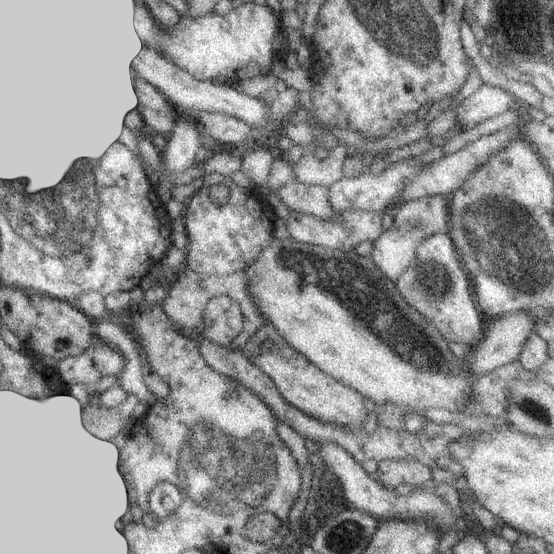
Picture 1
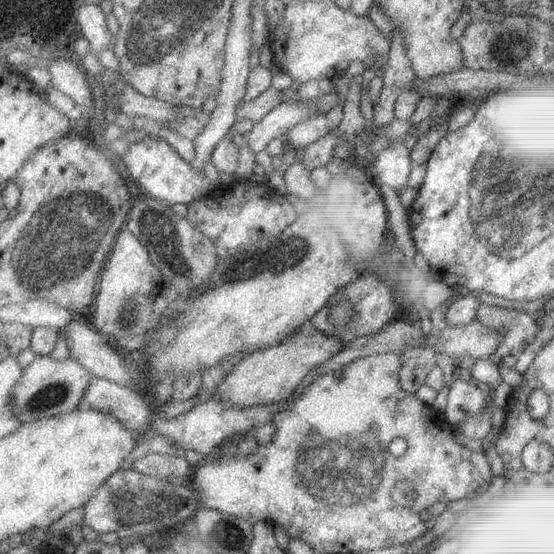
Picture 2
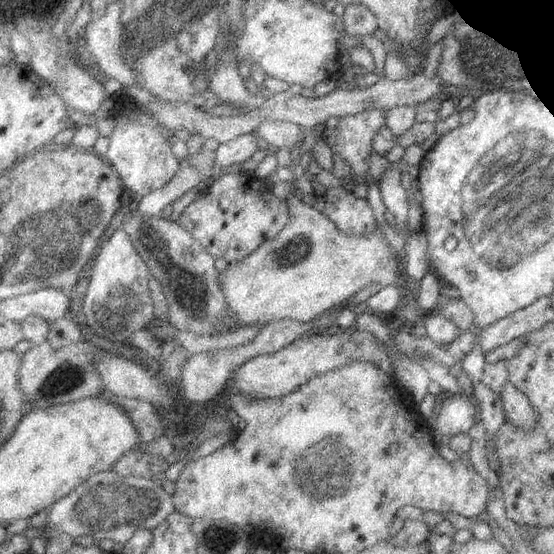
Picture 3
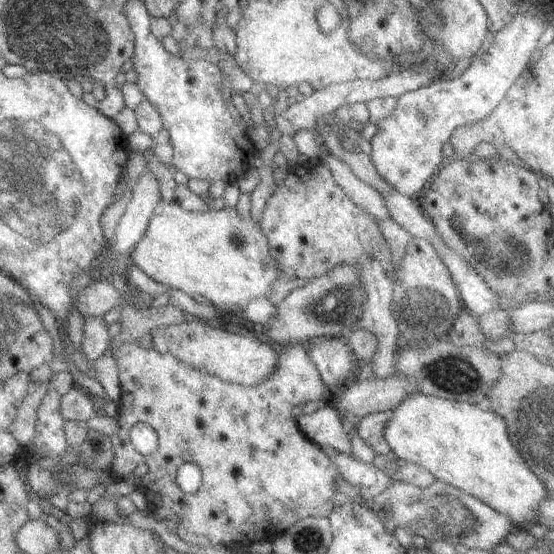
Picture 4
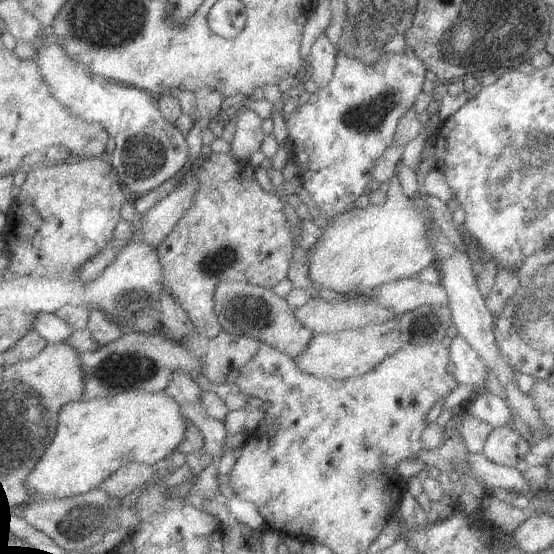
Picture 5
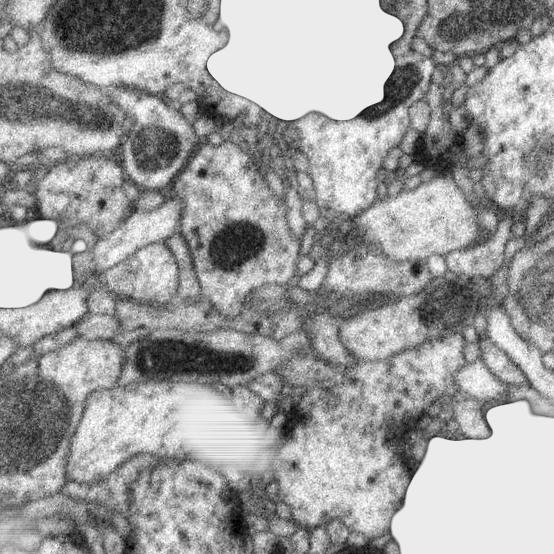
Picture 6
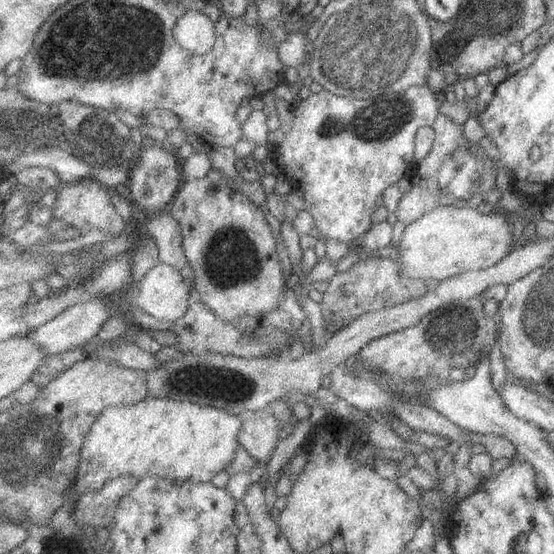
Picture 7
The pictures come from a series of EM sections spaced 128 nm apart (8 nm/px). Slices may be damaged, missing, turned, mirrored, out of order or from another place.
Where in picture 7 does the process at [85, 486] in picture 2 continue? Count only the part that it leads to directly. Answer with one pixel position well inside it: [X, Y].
[177, 440]

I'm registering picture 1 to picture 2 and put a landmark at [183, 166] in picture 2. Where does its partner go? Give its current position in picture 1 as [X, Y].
[386, 171]

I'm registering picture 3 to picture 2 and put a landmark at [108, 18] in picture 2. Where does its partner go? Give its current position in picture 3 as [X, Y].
[105, 18]

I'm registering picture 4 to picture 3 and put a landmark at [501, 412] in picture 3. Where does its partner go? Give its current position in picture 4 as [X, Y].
[36, 397]

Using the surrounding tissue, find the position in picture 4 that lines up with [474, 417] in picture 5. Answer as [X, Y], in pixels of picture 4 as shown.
[79, 417]

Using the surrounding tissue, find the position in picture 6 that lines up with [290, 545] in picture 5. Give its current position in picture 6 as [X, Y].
[314, 533]

